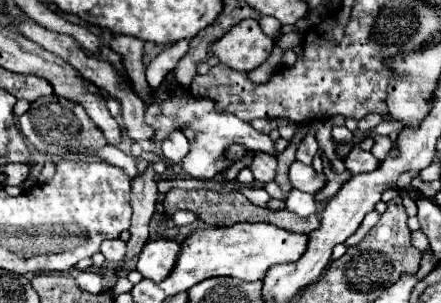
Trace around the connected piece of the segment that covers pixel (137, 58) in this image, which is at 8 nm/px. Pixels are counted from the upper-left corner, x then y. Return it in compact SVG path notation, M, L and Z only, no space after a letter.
M112 35L110 41L110 49L120 53L124 59L124 67L132 79L132 85L136 89L136 93L144 99L148 93L148 83L144 77L144 63L142 63L142 53L144 53L144 41L136 39L136 37L128 37L128 35Z

